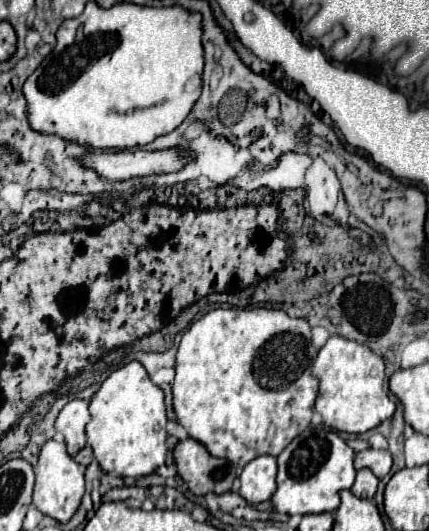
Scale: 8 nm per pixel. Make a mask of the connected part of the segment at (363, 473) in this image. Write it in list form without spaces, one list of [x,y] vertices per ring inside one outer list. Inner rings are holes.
[[[363,468],[363,470],[357,472],[357,478],[355,478],[355,484],[351,486],[351,492],[359,498],[371,500],[377,492],[377,484],[379,484],[377,476],[369,468]]]

